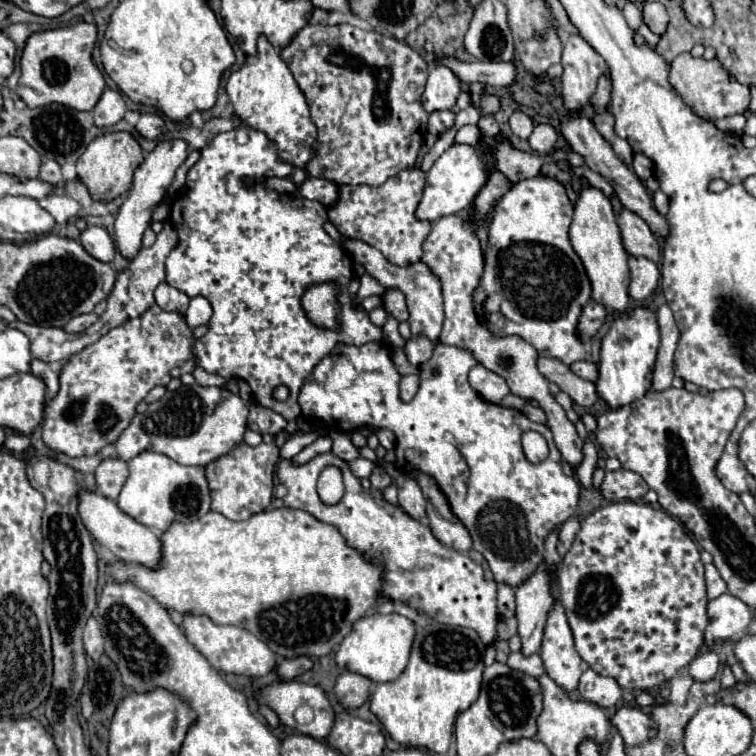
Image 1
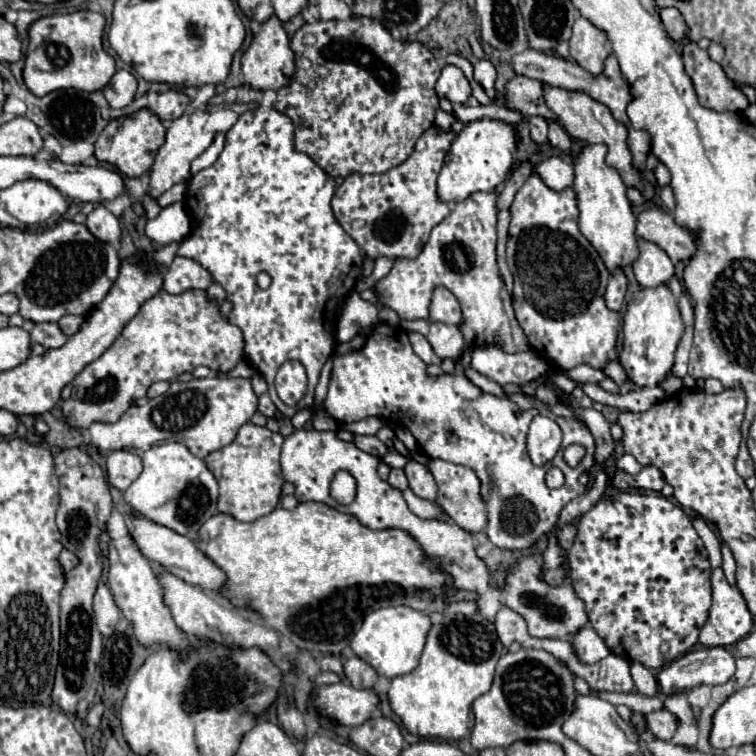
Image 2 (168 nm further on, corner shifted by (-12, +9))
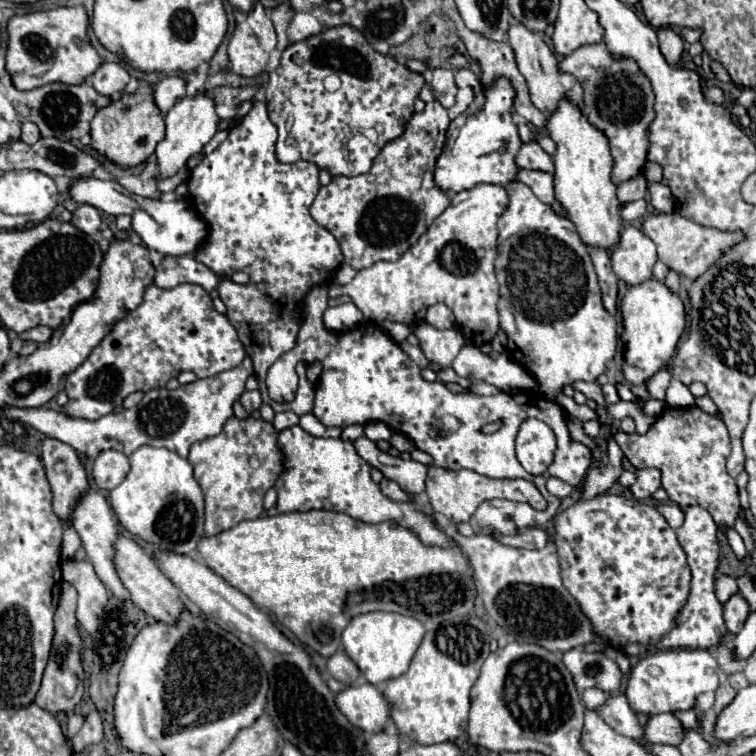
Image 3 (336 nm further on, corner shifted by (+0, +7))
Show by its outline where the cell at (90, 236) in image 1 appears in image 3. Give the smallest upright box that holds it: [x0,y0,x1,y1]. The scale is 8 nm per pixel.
[72,204,100,234]

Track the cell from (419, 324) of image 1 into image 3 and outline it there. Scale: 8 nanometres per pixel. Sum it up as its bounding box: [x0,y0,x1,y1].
[426,304,454,328]

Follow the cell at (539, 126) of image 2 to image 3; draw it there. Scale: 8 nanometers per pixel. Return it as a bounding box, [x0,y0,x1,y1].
[516,140,554,172]

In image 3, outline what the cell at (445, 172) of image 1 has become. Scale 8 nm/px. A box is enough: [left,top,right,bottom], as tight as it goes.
[434,80,522,192]

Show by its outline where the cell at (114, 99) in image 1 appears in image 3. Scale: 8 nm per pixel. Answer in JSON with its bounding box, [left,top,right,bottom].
[90,64,130,96]

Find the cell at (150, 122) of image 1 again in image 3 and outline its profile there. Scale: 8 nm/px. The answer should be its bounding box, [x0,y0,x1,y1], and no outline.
[154,76,186,116]

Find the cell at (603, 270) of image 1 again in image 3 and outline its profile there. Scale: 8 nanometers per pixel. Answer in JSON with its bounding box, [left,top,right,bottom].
[548,100,620,248]

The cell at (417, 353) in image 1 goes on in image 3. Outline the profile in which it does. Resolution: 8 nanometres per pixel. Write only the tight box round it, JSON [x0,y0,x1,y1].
[414,322,464,366]

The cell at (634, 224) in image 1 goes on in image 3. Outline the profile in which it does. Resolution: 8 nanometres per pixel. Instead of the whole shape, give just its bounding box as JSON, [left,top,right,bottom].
[642,212,742,278]

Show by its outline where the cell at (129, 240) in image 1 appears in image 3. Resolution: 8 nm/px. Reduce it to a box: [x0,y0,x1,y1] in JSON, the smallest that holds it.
[156,94,218,178]

